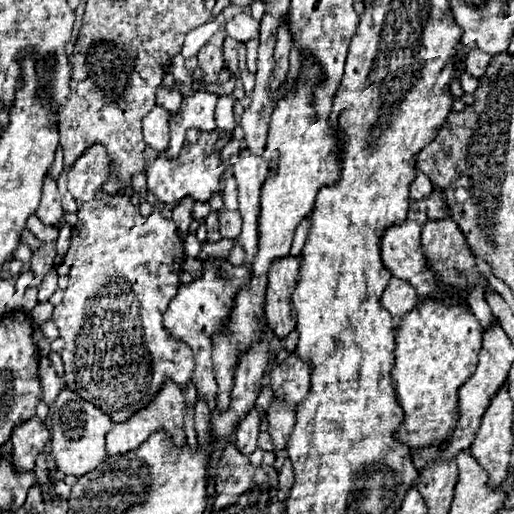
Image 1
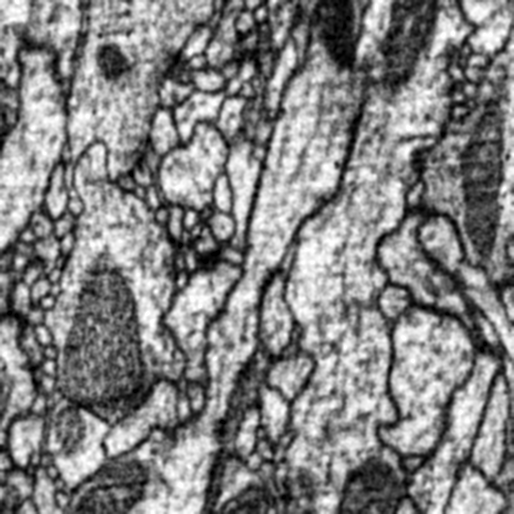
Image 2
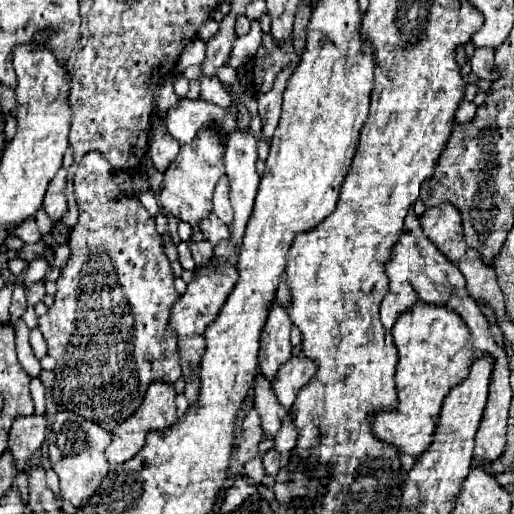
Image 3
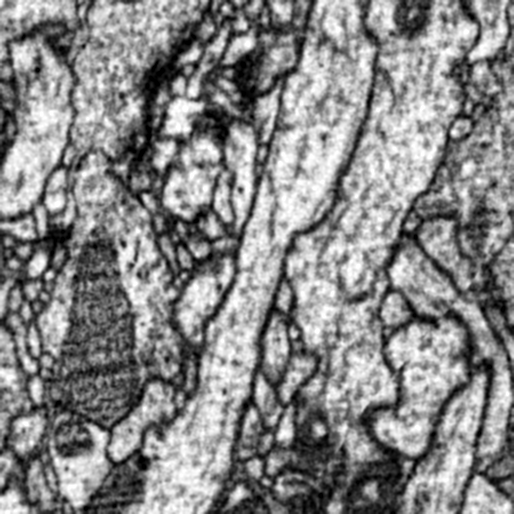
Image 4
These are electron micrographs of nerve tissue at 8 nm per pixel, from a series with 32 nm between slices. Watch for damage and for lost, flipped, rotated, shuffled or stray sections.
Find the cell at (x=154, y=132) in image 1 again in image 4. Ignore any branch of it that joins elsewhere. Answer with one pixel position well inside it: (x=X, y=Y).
(x=164, y=150)

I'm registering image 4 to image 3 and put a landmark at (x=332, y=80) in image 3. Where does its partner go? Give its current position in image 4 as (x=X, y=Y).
(x=331, y=78)

